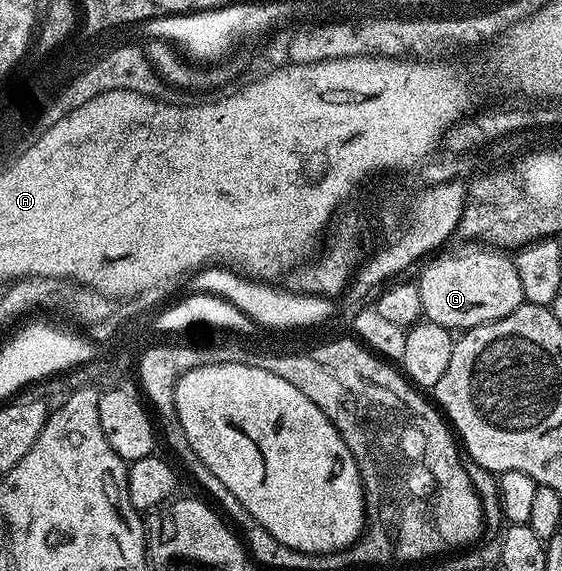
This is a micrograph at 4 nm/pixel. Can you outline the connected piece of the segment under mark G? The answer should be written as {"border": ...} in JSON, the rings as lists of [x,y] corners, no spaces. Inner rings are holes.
{"border":[[[495,249],[467,251],[464,255],[451,255],[448,259],[439,259],[431,263],[417,276],[421,305],[424,316],[439,326],[448,329],[466,329],[482,323],[492,323],[517,309],[525,302],[521,289],[521,277],[517,277],[514,258],[510,254]]]}

